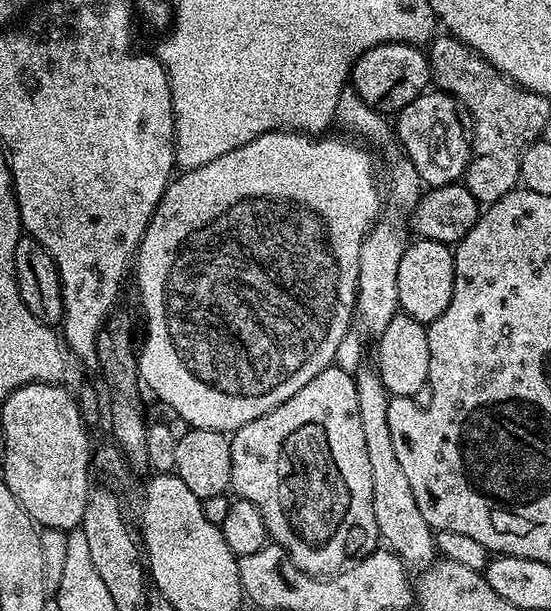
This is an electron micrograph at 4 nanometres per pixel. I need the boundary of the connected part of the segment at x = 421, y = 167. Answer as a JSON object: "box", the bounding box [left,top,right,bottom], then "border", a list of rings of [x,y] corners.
{"box":[395,88,472,187],"border":[[[439,88],[429,89],[417,96],[410,104],[406,104],[401,110],[395,111],[396,141],[404,149],[404,155],[414,164],[421,183],[425,187],[448,186],[451,182],[460,182],[465,170],[468,169],[468,163],[472,160],[472,143],[465,123],[464,126],[460,123],[460,114],[462,118],[462,110],[456,99]]]}

